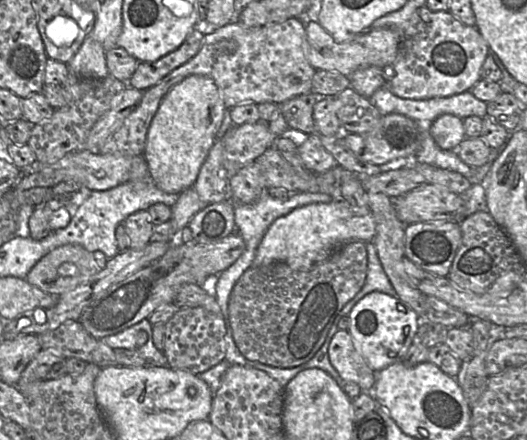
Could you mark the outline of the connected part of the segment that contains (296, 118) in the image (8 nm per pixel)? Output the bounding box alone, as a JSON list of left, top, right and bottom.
[276,91,325,135]

